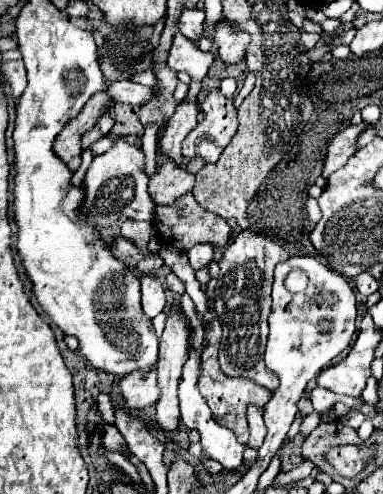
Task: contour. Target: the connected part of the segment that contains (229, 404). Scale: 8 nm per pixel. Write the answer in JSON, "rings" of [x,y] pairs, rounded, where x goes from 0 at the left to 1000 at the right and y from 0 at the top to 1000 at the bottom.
{"rings":[[[554,646],[554,654],[543,654],[538,662],[538,702],[527,711],[527,759],[517,767],[517,783],[527,804],[538,808],[538,816],[548,820],[554,844],[564,848],[564,856],[574,856],[580,864],[595,864],[616,877],[616,889],[642,901],[648,897],[648,860],[642,860],[642,820],[679,820],[689,824],[705,796],[689,791],[689,783],[679,783],[674,775],[658,775],[658,767],[627,767],[627,763],[595,763],[585,751],[574,751],[569,739],[569,698],[574,698],[574,654],[569,646]]]}

